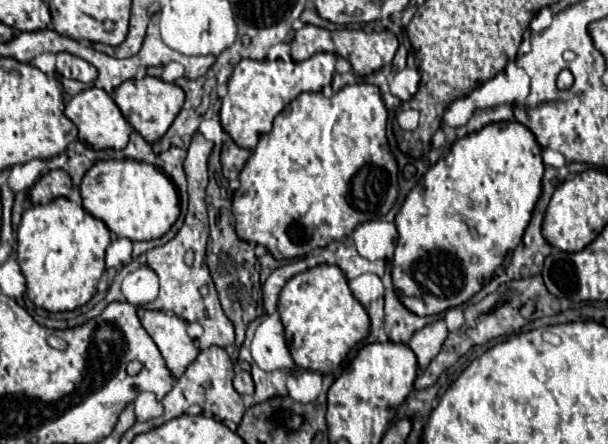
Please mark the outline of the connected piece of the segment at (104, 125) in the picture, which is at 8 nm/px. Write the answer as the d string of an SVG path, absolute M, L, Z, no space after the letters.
M90 86L86 90L82 90L80 94L76 94L68 104L64 114L76 124L78 128L78 138L80 142L88 142L94 150L104 150L104 148L124 148L128 144L132 126L128 124L128 120L122 116L120 108L116 106L116 102L102 90L96 86Z

